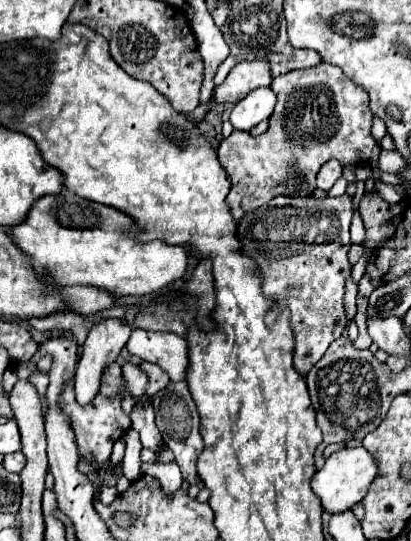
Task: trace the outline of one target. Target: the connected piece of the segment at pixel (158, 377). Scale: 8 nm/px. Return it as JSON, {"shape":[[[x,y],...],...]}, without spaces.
{"shape":[[[142,363],[140,365],[146,373],[148,373],[148,377],[150,377],[150,387],[146,389],[146,395],[148,397],[154,397],[158,391],[162,391],[164,389],[164,385],[168,385],[168,377],[166,377],[166,373],[158,367],[158,365],[152,365],[152,363]]]}

